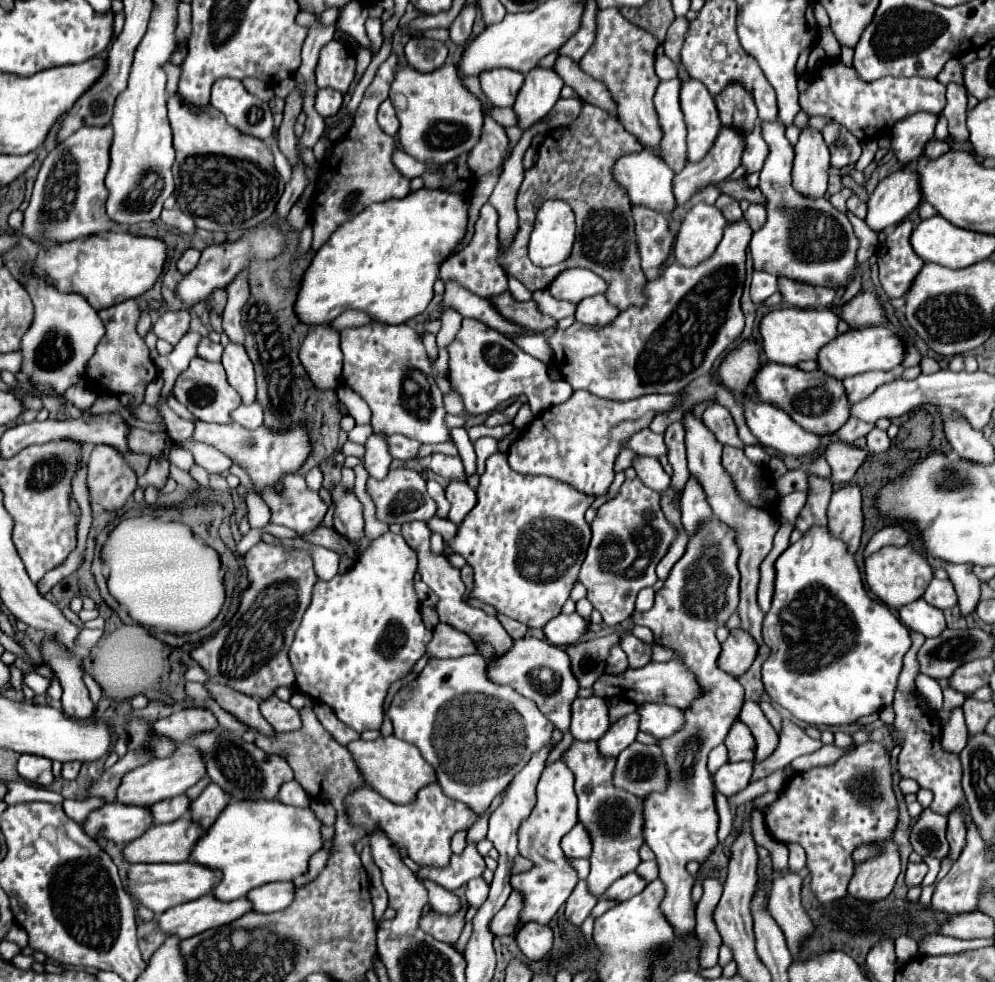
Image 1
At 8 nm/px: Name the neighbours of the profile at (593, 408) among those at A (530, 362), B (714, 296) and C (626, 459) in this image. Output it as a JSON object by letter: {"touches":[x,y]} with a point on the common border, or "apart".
{"A":{"touches":[554,404]},"B":{"touches":[623,400]},"C":{"touches":[615,460]}}

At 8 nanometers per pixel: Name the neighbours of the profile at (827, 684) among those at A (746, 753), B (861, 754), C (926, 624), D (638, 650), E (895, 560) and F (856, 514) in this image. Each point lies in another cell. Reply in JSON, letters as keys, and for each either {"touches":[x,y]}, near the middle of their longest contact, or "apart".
{"A":"apart","B":"apart","C":{"touches":[902,622]},"D":"apart","E":{"touches":[886,604]},"F":{"touches":[840,540]}}

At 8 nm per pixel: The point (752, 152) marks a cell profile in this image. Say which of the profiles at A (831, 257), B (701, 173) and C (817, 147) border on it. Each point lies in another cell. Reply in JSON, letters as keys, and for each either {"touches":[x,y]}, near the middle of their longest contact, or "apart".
{"A":{"touches":[766,144]},"B":{"touches":[743,150]},"C":"apart"}

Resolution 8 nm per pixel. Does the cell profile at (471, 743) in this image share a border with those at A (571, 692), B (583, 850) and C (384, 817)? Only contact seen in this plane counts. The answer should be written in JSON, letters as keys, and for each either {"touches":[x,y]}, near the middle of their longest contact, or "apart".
{"A":{"touches":[520,694]},"B":"apart","C":{"touches":[456,799]}}

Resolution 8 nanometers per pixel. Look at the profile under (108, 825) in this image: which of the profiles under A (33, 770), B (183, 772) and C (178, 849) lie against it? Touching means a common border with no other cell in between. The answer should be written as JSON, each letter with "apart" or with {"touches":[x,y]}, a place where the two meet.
{"A":"apart","B":{"touches":[131,804]},"C":{"touches":[138,836]}}

